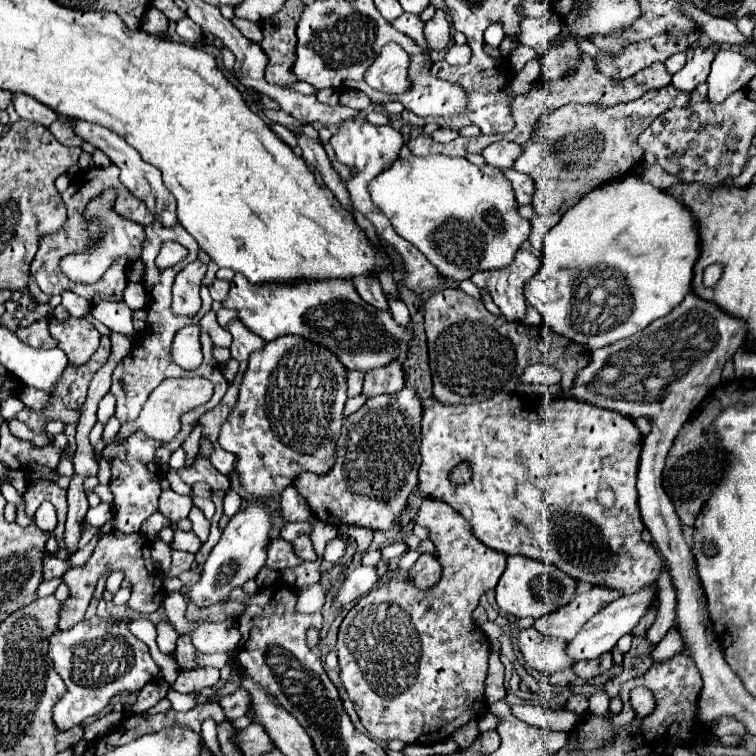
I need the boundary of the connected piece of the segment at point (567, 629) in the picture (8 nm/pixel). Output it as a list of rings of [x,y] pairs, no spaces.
[[[594,586],[584,594],[576,594],[570,604],[538,618],[534,626],[546,636],[556,636],[570,642],[588,622],[588,618],[598,614],[606,604],[616,598],[620,598],[618,590],[608,590],[608,586]]]

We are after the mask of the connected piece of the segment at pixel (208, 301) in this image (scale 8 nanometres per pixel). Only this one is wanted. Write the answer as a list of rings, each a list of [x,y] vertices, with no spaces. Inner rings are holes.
[[[152,222],[152,224],[146,226],[146,234],[148,234],[148,236],[146,236],[146,242],[144,242],[142,258],[140,258],[140,260],[144,262],[142,286],[144,286],[144,290],[148,292],[148,304],[146,304],[148,320],[146,320],[144,332],[136,336],[136,346],[132,346],[130,352],[122,358],[122,362],[114,368],[114,372],[112,372],[110,394],[114,394],[114,398],[116,398],[116,418],[118,418],[122,424],[126,424],[126,422],[134,422],[134,420],[138,418],[138,414],[140,414],[144,402],[148,400],[150,392],[152,392],[164,378],[180,378],[180,376],[204,376],[204,378],[208,378],[208,380],[214,384],[214,396],[210,398],[210,402],[206,402],[206,404],[201,405],[182,416],[180,434],[174,438],[172,444],[166,444],[170,450],[176,450],[176,448],[190,436],[190,432],[192,432],[194,424],[198,422],[198,418],[200,418],[204,412],[212,410],[212,408],[222,400],[222,396],[226,394],[226,388],[228,388],[228,380],[224,378],[220,364],[218,364],[216,358],[212,356],[214,344],[212,344],[212,338],[210,338],[210,334],[208,334],[206,330],[200,332],[200,342],[202,342],[202,346],[204,346],[204,360],[202,360],[202,366],[200,366],[198,370],[192,370],[192,372],[182,370],[180,366],[176,366],[176,364],[172,362],[172,356],[170,356],[170,344],[172,344],[174,334],[176,334],[180,328],[188,326],[188,324],[200,324],[200,318],[202,318],[208,310],[212,310],[212,298],[210,298],[208,290],[202,288],[202,292],[200,292],[200,296],[202,296],[202,308],[200,308],[200,312],[198,312],[196,316],[192,316],[192,318],[188,318],[188,316],[174,316],[174,314],[170,312],[172,280],[174,280],[174,276],[176,276],[186,264],[190,264],[190,262],[194,262],[194,260],[198,258],[200,246],[196,246],[196,240],[194,240],[182,226],[166,228],[166,226],[162,226],[160,222]],[[166,240],[180,242],[182,246],[186,246],[186,248],[190,250],[190,254],[188,254],[188,258],[184,258],[184,260],[178,262],[176,266],[166,268],[166,270],[158,270],[156,264],[154,264],[154,260],[156,260],[156,254],[158,254],[158,250],[160,250],[162,242],[166,242]]]

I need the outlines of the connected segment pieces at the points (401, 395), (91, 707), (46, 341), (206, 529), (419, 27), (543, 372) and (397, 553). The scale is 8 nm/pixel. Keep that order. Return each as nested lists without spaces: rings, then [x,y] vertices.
[[[414,388],[368,398],[362,408],[342,422],[336,460],[328,474],[304,472],[294,482],[312,512],[332,526],[352,524],[374,532],[390,530],[408,510],[408,498],[418,484],[420,418],[422,404]]]
[[[92,616],[92,618],[82,620],[80,624],[76,624],[74,628],[70,628],[66,632],[56,630],[52,634],[48,656],[52,658],[54,670],[64,678],[66,690],[68,690],[60,698],[60,702],[54,706],[54,722],[60,730],[68,730],[76,724],[82,724],[86,718],[100,714],[110,704],[110,700],[118,694],[126,694],[126,692],[132,694],[132,692],[142,690],[148,682],[162,680],[160,666],[150,656],[150,648],[142,640],[138,640],[130,632],[128,626],[130,626],[130,618],[120,618],[120,622],[110,622],[110,620],[100,618],[100,616]]]
[[[38,320],[30,326],[18,326],[16,336],[32,348],[54,348],[56,340],[48,332],[48,320]]]
[[[192,506],[192,510],[190,510],[190,522],[192,522],[194,534],[196,534],[202,542],[206,542],[206,540],[208,540],[208,534],[210,534],[210,520],[206,520],[206,516],[202,514],[200,508]]]
[[[404,12],[400,18],[396,18],[392,22],[392,26],[396,26],[396,30],[404,32],[406,36],[410,36],[422,48],[422,52],[430,58],[428,42],[424,42],[424,20],[420,18],[420,14],[408,14],[408,12]]]
[[[532,364],[524,370],[524,374],[520,376],[522,382],[528,384],[542,384],[542,386],[552,386],[560,382],[560,372],[554,366],[548,364]]]
[[[394,543],[392,545],[385,547],[381,551],[381,558],[385,560],[390,560],[396,557],[400,557],[408,549],[409,547],[405,543]]]

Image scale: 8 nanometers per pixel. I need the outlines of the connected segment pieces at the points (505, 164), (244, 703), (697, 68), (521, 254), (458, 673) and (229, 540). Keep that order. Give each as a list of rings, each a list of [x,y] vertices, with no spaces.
[[[498,140],[498,142],[490,144],[482,152],[482,156],[484,156],[486,164],[506,170],[506,168],[512,168],[514,160],[520,156],[520,150],[522,150],[520,144],[514,144],[514,142],[508,142],[508,140]]]
[[[238,688],[234,694],[230,696],[222,696],[220,698],[220,706],[224,708],[224,714],[226,718],[240,718],[244,716],[248,710],[250,710],[250,698],[248,698],[248,692],[244,688]]]
[[[694,46],[686,50],[686,64],[682,70],[678,70],[672,76],[672,86],[692,92],[700,82],[708,78],[710,72],[710,62],[714,60],[714,50],[712,48],[702,48]]]
[[[520,248],[510,266],[500,270],[484,270],[476,272],[470,280],[478,288],[488,288],[494,304],[502,310],[504,318],[510,322],[520,322],[526,316],[526,302],[522,294],[522,286],[528,278],[536,274],[540,266],[540,258],[530,250]]]
[[[424,498],[416,522],[429,530],[429,539],[436,548],[437,559],[442,564],[440,584],[430,592],[416,590],[406,580],[388,580],[370,590],[346,614],[338,630],[336,654],[340,662],[340,680],[354,702],[354,708],[364,728],[376,740],[404,740],[406,744],[436,744],[454,734],[456,728],[472,718],[480,718],[488,704],[484,700],[484,678],[488,670],[490,642],[476,626],[472,612],[486,590],[496,588],[506,556],[484,546],[474,538],[470,524],[448,504]]]
[[[258,500],[258,502],[250,502],[228,522],[220,542],[214,546],[214,550],[210,552],[204,564],[198,584],[190,590],[192,604],[204,608],[216,602],[226,602],[234,586],[242,586],[246,580],[254,578],[260,572],[260,568],[266,564],[268,542],[272,542],[272,518],[274,518],[274,510],[266,502]]]

